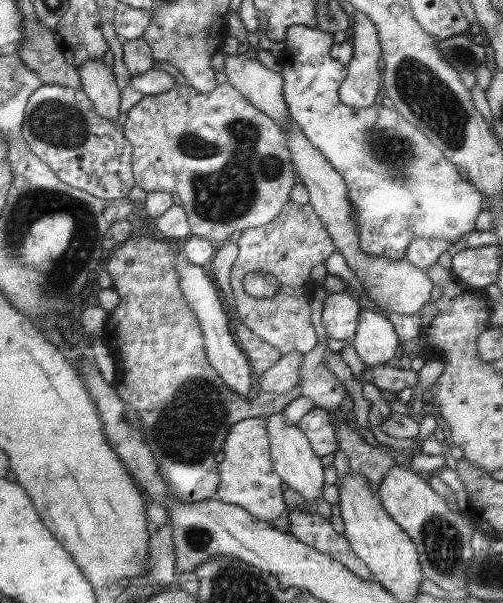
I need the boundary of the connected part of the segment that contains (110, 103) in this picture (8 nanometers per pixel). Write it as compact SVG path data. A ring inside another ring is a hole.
M87 58L76 70L81 89L92 100L101 119L111 120L117 126L120 92L115 86L113 72L101 60Z

